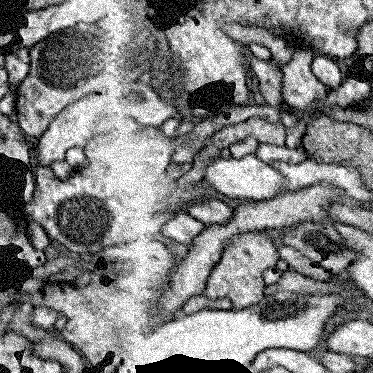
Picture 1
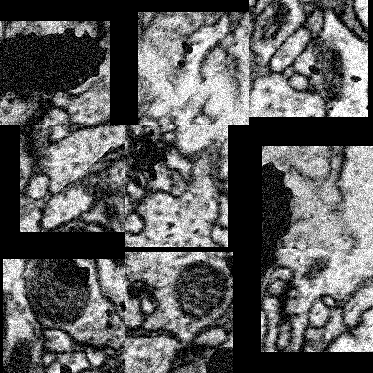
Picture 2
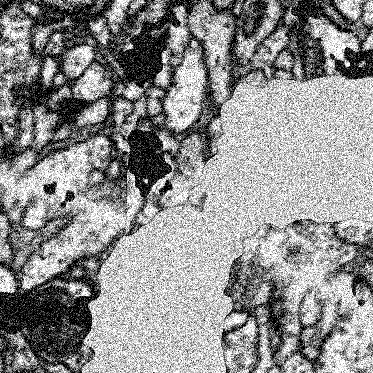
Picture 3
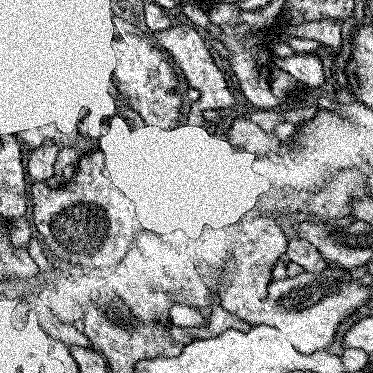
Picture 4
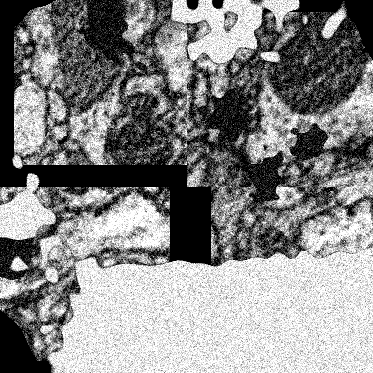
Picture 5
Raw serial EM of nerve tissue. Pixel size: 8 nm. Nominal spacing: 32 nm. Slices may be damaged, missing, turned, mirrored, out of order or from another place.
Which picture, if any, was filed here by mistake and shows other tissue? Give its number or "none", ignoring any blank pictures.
5

